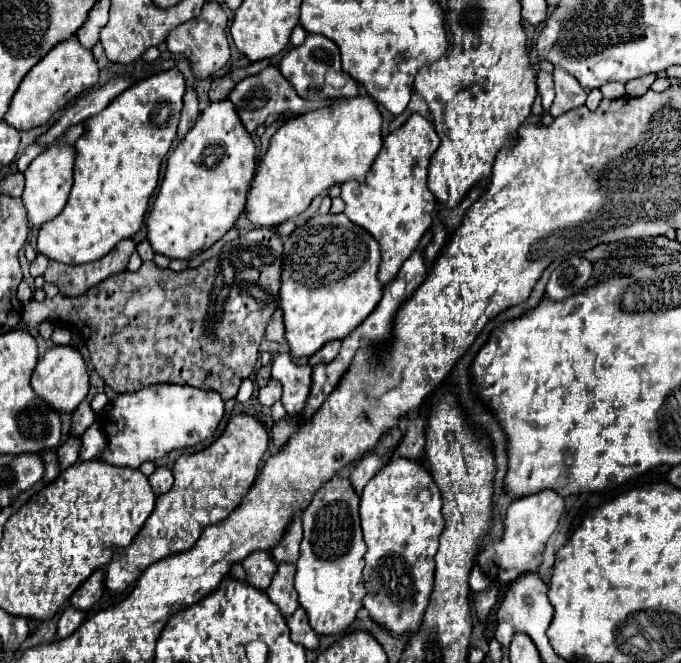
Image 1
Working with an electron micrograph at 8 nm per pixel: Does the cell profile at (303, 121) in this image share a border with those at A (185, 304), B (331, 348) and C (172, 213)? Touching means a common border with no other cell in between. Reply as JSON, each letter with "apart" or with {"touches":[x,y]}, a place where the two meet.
{"A":{"touches":[267,226]},"B":"apart","C":{"touches":[249,188]}}

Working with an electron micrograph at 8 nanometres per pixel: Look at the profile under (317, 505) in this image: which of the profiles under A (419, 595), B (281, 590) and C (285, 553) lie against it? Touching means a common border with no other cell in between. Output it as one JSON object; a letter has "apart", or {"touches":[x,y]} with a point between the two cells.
{"A":{"touches":[365,552]},"B":{"touches":[294,586]},"C":{"touches":[302,538]}}

